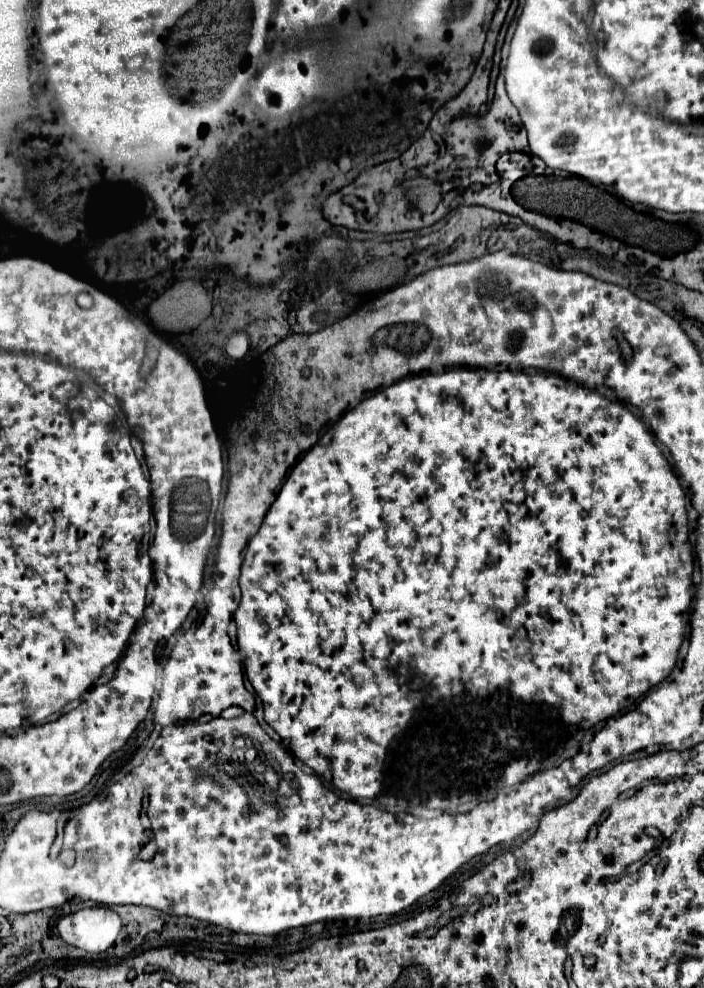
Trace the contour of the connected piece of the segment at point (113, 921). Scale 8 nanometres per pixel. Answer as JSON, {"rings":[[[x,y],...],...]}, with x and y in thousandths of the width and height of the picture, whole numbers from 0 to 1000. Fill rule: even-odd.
{"rings":[[[126,918],[92,926],[81,940],[92,954],[126,965],[143,965],[163,954],[172,930],[155,918]]]}

